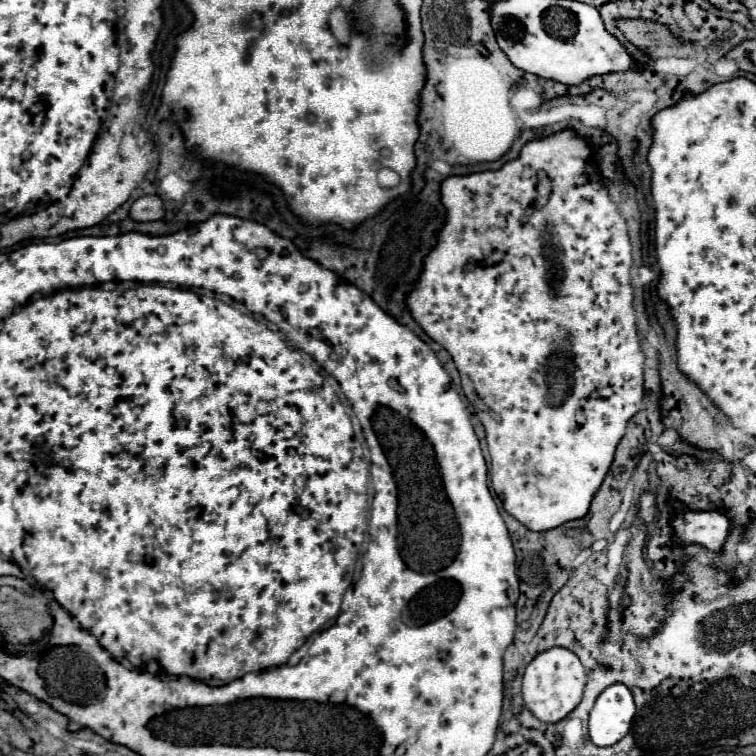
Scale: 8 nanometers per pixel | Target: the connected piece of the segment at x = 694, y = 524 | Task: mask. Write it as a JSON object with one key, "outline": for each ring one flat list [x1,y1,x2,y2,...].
{"outline":[[671,500,671,508,675,508,675,520,671,520,671,528,675,528,675,540,673,548,683,548,691,544,699,544,707,550,721,552,727,536,729,536,729,526,731,522,723,518,727,512,695,512,687,504,675,504]]}

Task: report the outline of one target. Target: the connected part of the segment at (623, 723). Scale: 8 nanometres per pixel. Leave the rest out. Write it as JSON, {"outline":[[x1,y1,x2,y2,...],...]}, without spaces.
{"outline":[[609,686,599,694,591,710,589,736,595,746,617,744,631,728,635,716,635,702,627,686]]}

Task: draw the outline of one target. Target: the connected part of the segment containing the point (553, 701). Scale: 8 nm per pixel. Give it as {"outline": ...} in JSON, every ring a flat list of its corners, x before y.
{"outline":[[554,647,537,654,523,674,523,700,525,706,547,724,565,718,581,702,587,675,579,658,570,650]]}

